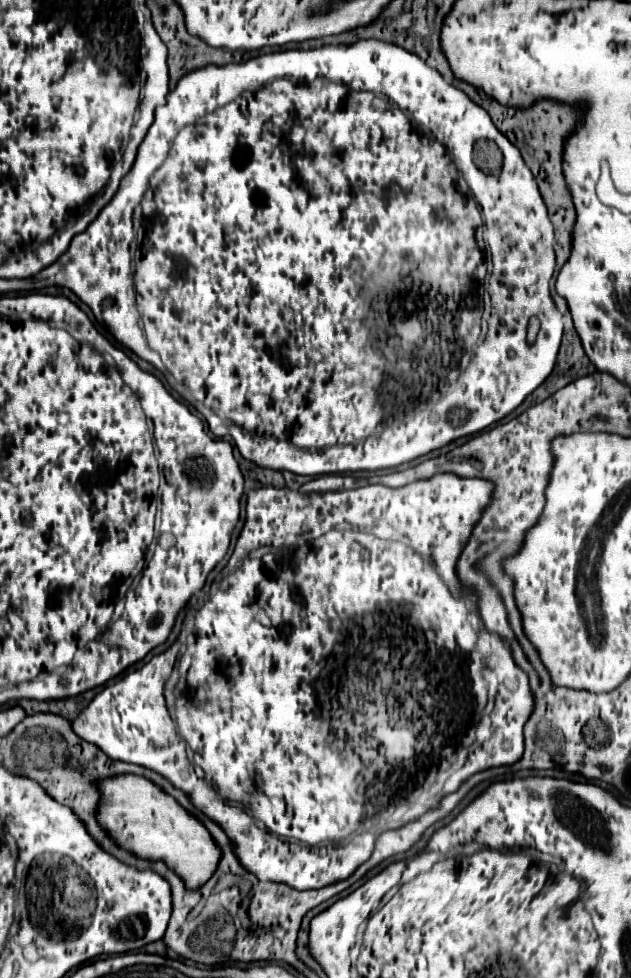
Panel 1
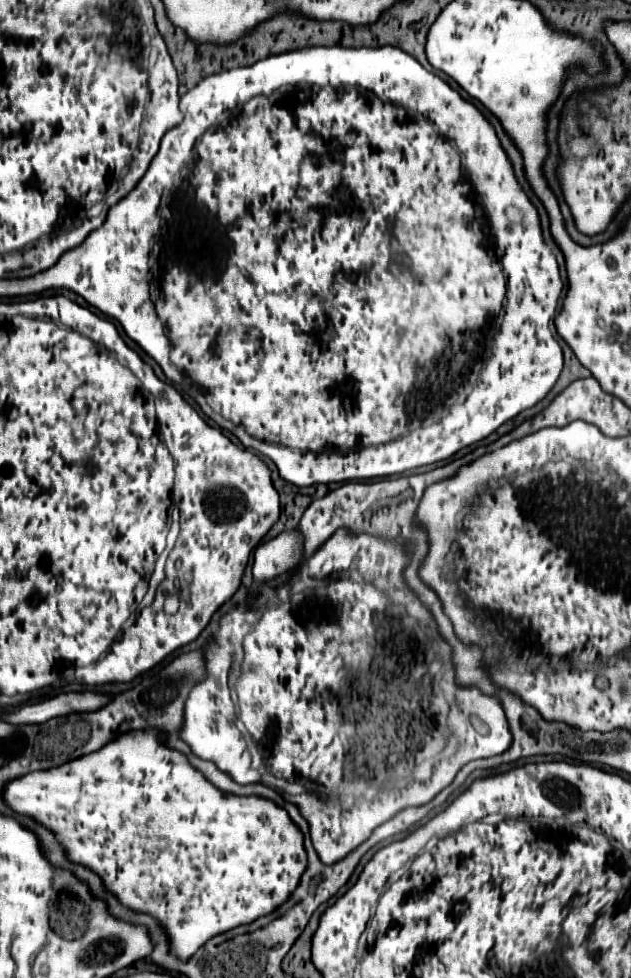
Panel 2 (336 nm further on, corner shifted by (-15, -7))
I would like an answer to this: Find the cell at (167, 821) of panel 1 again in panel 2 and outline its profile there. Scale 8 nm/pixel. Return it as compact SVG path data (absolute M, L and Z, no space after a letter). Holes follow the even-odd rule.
M135 731L135 735L121 735L119 739L115 739L115 743L107 743L103 751L95 751L95 755L85 755L83 759L75 759L75 763L67 763L61 767L53 767L51 771L39 771L39 773L25 775L23 779L15 779L15 783L7 783L7 791L3 793L3 797L7 799L9 807L15 809L17 813L31 815L33 819L51 827L51 831L59 835L63 847L67 847L71 859L89 865L93 871L97 871L103 883L109 887L109 891L113 891L125 907L157 917L165 925L167 933L171 935L171 951L175 951L179 959L189 959L207 939L215 937L217 933L229 931L233 927L251 923L257 917L269 915L297 887L299 875L303 875L303 867L307 867L303 835L299 833L299 829L293 825L293 821L281 807L261 797L237 797L237 795L221 793L215 785L211 785L203 777L201 771L191 767L181 753L163 747L157 741L157 735L147 735L147 731Z

